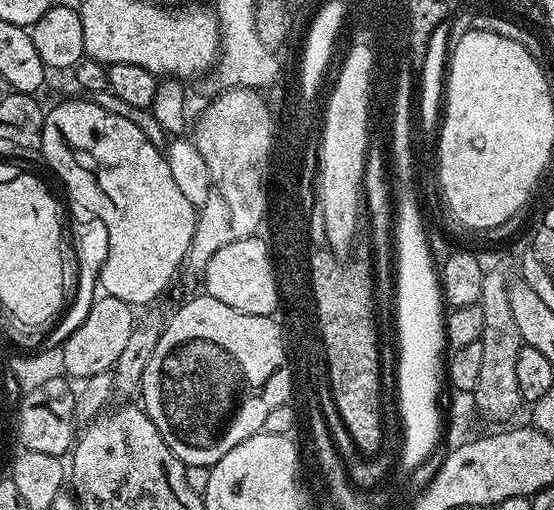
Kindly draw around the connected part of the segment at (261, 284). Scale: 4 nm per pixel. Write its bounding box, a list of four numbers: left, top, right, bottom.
[202,239,281,316]

